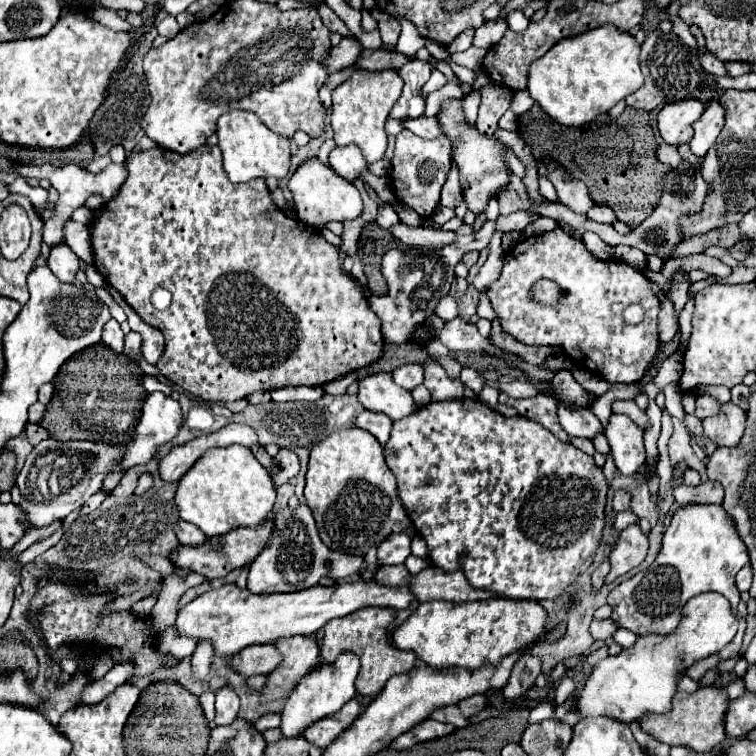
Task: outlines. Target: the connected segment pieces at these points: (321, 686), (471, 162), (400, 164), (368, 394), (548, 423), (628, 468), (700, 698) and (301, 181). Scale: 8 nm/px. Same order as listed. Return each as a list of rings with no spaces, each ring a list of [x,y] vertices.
[[[344,651],[342,655],[338,655],[338,659],[334,663],[322,663],[310,675],[302,677],[298,687],[292,691],[284,711],[282,711],[280,729],[282,729],[284,737],[296,737],[302,733],[302,729],[312,725],[314,721],[340,711],[340,707],[356,695],[354,681],[356,681],[358,671],[360,671],[358,655],[350,655],[348,651]]]
[[[460,99],[444,101],[436,117],[440,119],[444,133],[452,141],[458,141],[458,145],[454,145],[454,159],[456,159],[458,169],[460,169],[462,193],[464,193],[464,199],[468,203],[468,209],[472,209],[476,215],[480,215],[480,213],[484,213],[488,199],[492,195],[498,195],[498,191],[504,189],[506,183],[508,183],[508,171],[510,169],[502,161],[502,147],[504,147],[504,143],[500,143],[496,137],[482,137],[476,131],[476,127],[466,125],[464,113],[460,109]]]
[[[402,131],[396,135],[396,149],[392,157],[392,183],[396,197],[414,209],[420,217],[430,217],[440,201],[440,189],[446,181],[446,175],[450,171],[450,155],[452,155],[452,143],[446,137],[438,137],[432,141],[426,141],[412,131]]]
[[[390,373],[368,375],[358,383],[358,387],[358,401],[368,411],[386,413],[392,419],[402,419],[416,411],[410,391],[398,387]]]
[[[500,392],[498,401],[501,404],[514,407],[518,411],[518,415],[538,421],[542,427],[552,431],[558,439],[568,441],[568,435],[560,427],[558,417],[556,417],[556,399],[552,399],[548,395],[542,395],[542,393],[536,395],[536,397],[528,397],[528,399],[512,399],[512,397]]]
[[[612,413],[606,437],[612,447],[614,463],[622,475],[636,475],[638,467],[646,463],[642,435],[644,431],[630,417]]]
[[[708,685],[694,693],[676,691],[668,713],[650,713],[642,717],[642,729],[668,745],[684,745],[698,753],[708,753],[726,739],[726,711],[730,697],[724,685]]]
[[[318,157],[306,159],[296,169],[296,173],[288,181],[288,189],[294,195],[298,219],[312,227],[322,227],[328,221],[354,219],[362,213],[362,199],[358,189],[352,183],[344,181],[340,175],[336,175],[336,171],[330,165],[324,165]]]

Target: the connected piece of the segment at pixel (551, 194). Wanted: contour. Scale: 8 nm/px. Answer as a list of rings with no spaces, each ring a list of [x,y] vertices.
[[[539,177],[539,191],[542,196],[551,201],[557,201],[558,196],[555,187],[553,184],[545,177]]]

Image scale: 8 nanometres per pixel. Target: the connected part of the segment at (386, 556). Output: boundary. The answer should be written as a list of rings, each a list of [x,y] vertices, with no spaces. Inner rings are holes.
[[[394,533],[378,545],[378,563],[380,565],[404,563],[408,555],[410,555],[410,537],[406,533]]]

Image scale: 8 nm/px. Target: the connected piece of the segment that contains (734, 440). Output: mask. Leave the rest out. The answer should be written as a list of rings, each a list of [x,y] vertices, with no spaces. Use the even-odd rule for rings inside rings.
[[[732,401],[720,405],[720,413],[714,417],[708,417],[704,423],[704,435],[710,437],[718,447],[736,447],[746,423],[746,413],[734,405]]]

